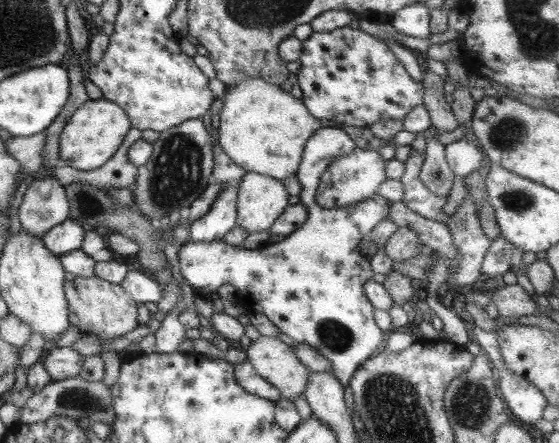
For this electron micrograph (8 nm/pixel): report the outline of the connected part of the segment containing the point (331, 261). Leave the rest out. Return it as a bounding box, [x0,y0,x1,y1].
[178,126,390,389]

